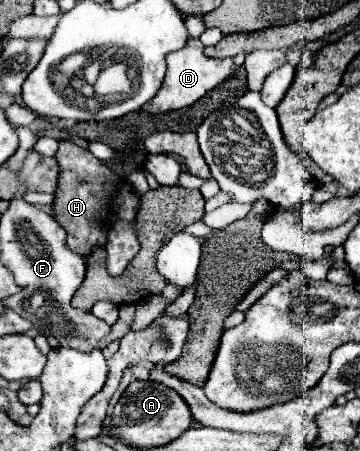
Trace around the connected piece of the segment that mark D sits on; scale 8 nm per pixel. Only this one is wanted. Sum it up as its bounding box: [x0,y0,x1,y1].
[140,38,234,114]

